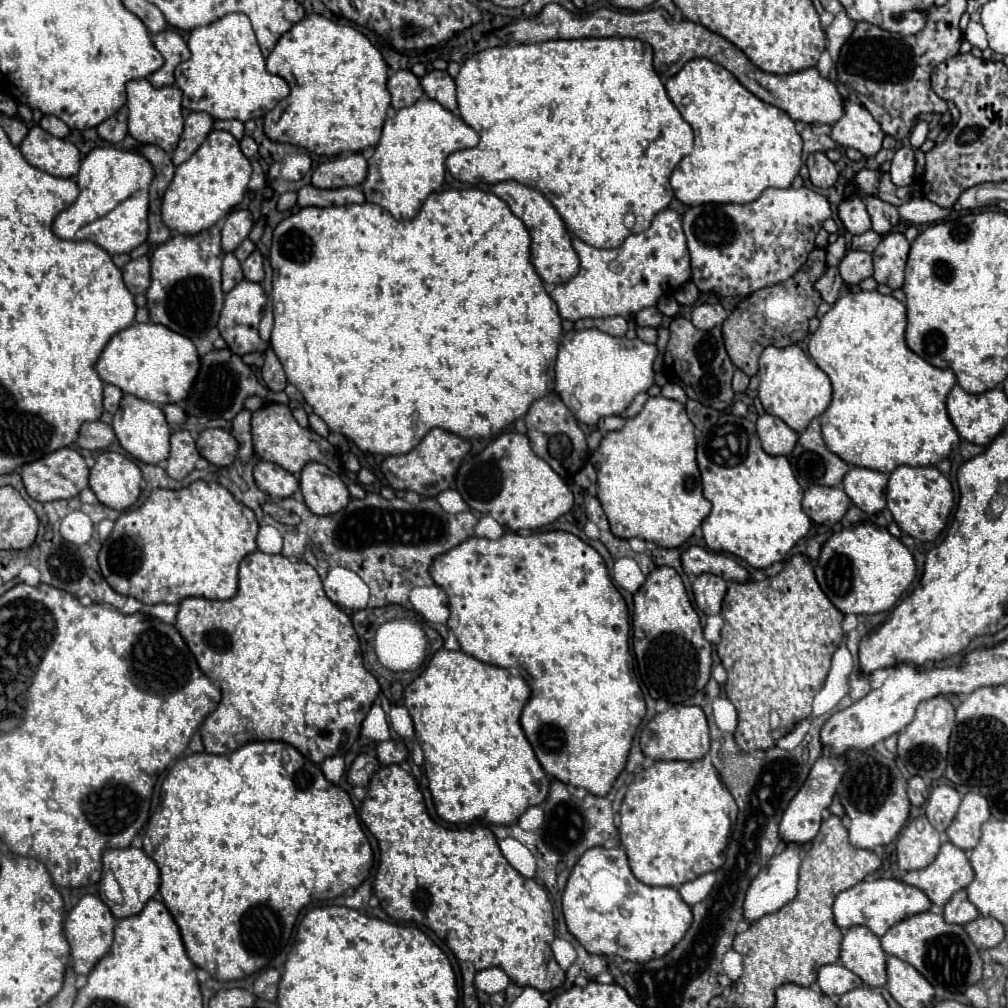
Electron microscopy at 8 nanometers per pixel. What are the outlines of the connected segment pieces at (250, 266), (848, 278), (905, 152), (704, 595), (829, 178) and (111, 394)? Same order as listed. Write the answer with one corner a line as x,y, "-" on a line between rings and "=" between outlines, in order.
256,249
244,263
242,263
242,271
244,271
244,277
248,281
256,281
260,283
264,279
264,267
262,267
262,255
260,251
=
848,251
838,265
840,277
848,285
858,285
866,277
872,277
872,255
864,251
=
902,147
894,153
892,159
892,167
890,167
890,177
892,183
902,187
902,185
910,185
914,181
914,149
912,147
=
702,573
694,585
694,601
698,605
698,609
706,615
718,615
720,607
722,607
722,599
726,595
728,583
712,573
=
812,153
806,159
806,165
810,169
810,181
816,187
828,189
838,181
838,171
834,167
834,163
824,155
824,153
=
106,385
104,387
104,409
108,413
116,413
120,407
120,399
122,399
122,391
116,385

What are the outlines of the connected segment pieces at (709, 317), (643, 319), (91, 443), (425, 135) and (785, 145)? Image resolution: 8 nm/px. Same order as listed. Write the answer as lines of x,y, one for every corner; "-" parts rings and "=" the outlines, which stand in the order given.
702,303
698,305
694,311
692,311
692,323
702,329
702,331
708,331
716,325
720,325
724,319
726,319
726,311
722,305
714,303
714,305
708,305
708,303
=
648,307
642,309
640,313
636,313
636,325
644,325
644,327
658,327
662,323
664,315
656,309
656,307
=
92,421
84,423
80,429
78,445
88,451
104,451
110,447
110,443
116,439
112,425
102,423
102,421
=
434,99
416,101
386,119
380,143
368,159
368,177
362,183
362,193
366,201
388,209
398,221
408,221
420,211
424,199
444,184
446,157
458,149
476,145
478,133
452,111
=
710,59
688,61
674,77
668,79
666,91
680,115
694,129
694,151
684,157
673,170
670,185
674,195
687,206
702,203
750,203
768,187
790,187
802,165
802,137
794,129
794,121
778,107
752,95
728,69

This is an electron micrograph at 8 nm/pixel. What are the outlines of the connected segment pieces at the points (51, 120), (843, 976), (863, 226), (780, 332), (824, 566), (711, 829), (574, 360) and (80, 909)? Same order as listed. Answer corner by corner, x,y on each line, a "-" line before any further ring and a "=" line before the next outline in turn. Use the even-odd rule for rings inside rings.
44,115
40,121
40,127
48,129
48,133
52,133
54,137
68,137
68,133
70,133
68,125
64,121
60,121
58,117
52,117
52,115
=
840,961
832,963
832,965
822,965
818,971
818,985
822,989
822,993
826,993
828,997
840,997
844,993
848,993
850,989
862,987
862,979
852,973
850,969
846,969
=
860,197
842,201
838,207
838,215
840,215
846,231
852,235
860,235
860,233
866,233
872,229
870,227
870,215
868,215
866,205
=
816,249
804,269
800,269
796,275
792,275
788,281
758,289
750,297
746,297
738,307
732,311
732,315
722,325
724,345
732,359
732,363
742,369
748,377
756,375
758,371
758,357
768,345
786,347
802,341
808,335
808,321
816,315
818,305
822,303
820,293
814,289
816,279
826,271
826,251
-
762,317
768,317
766,321
=
854,525
840,533
834,533
822,547
816,567
816,579
824,589
826,597
842,613
854,613
854,615
872,615
892,609
900,599
900,595
910,587
914,577
916,577
916,565
908,547
898,537
890,535
888,529
878,529
872,525
=
656,761
628,785
620,809
620,843
642,883
680,887
722,867
736,815
738,805
712,763
=
572,329
568,331
558,347
558,359
556,359
556,393
564,401
564,405
574,413
574,417
594,427
598,419
608,415
622,415
626,407
632,403
632,399
648,391
654,385
654,359
658,355
656,345
642,343
640,339
626,339
626,337
612,337
598,329
=
84,895
80,903
68,913
64,921
64,933
68,939
68,945
72,949
72,967
78,975
88,975
92,967
108,953
112,939
114,939
114,915
110,913
108,905
98,895

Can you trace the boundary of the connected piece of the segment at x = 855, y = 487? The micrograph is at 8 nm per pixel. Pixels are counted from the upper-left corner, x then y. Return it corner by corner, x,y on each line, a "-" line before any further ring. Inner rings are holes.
852,467
842,481
846,495
864,513
878,513
886,507
886,483
884,473
864,467

